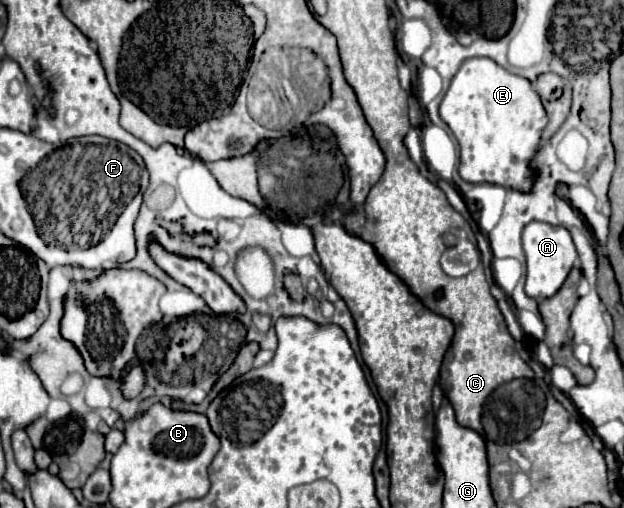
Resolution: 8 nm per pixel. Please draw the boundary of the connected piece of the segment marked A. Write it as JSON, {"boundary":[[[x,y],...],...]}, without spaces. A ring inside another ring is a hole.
{"boundary":[[[532,221],[524,227],[522,247],[526,253],[526,295],[534,299],[552,297],[564,283],[568,271],[576,261],[576,247],[566,227],[556,227],[542,221]]]}

